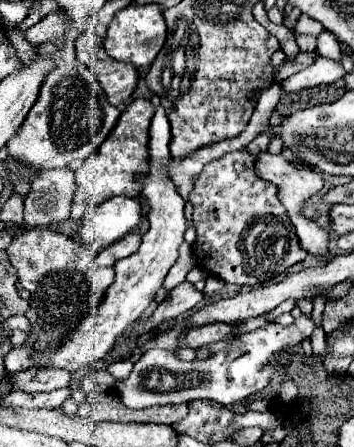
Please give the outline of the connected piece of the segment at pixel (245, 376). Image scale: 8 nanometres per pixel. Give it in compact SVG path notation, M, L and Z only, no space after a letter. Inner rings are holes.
M302 313L290 327L270 323L262 329L240 335L236 341L232 341L232 345L228 345L220 353L214 353L210 359L194 363L178 361L170 351L154 347L140 355L126 379L118 379L114 383L114 391L118 393L118 397L122 397L122 403L132 409L146 409L166 403L186 403L192 399L212 399L224 405L232 405L244 401L252 393L262 391L274 373L272 357L278 357L284 351L296 351L296 345L304 337L310 337L312 331L314 319Z

